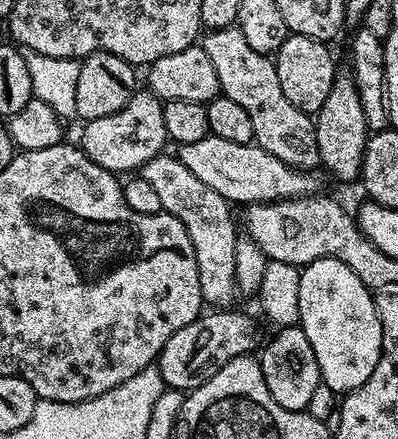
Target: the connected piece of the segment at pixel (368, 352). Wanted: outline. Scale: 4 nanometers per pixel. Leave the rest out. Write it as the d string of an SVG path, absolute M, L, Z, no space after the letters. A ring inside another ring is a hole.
M318 258L314 262L303 265L300 268L300 285L298 286L298 310L300 311L299 330L288 326L280 332L268 344L268 350L258 354L262 378L266 378L266 390L270 390L270 398L278 402L286 410L303 412L309 407L312 395L316 392L316 383L320 376L324 379L324 384L332 392L347 394L353 392L370 374L374 374L374 366L378 366L380 357L380 343L382 342L382 326L378 318L378 310L373 293L368 291L367 286L338 258ZM304 331L304 336L308 339L308 344L312 347L312 356L316 359L316 364L320 367L320 376L315 372L316 364L312 360L304 360L304 355L308 352L308 344L304 341L304 336L300 332Z

